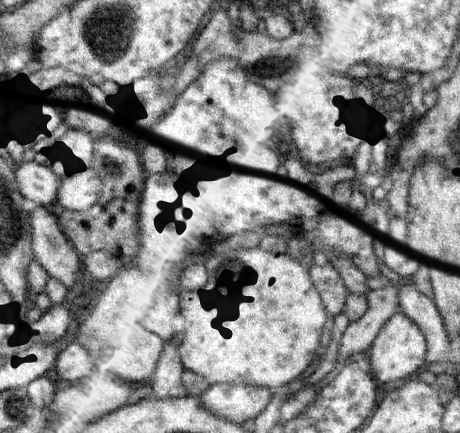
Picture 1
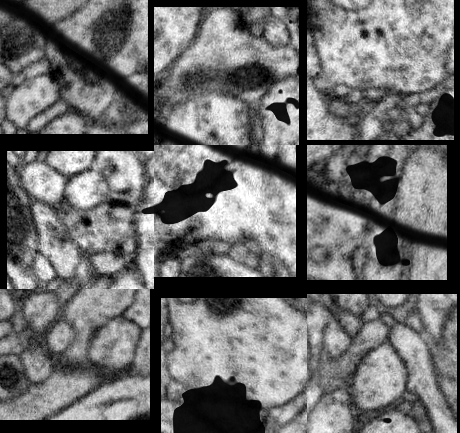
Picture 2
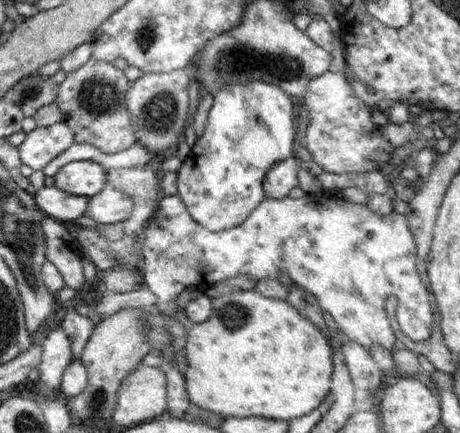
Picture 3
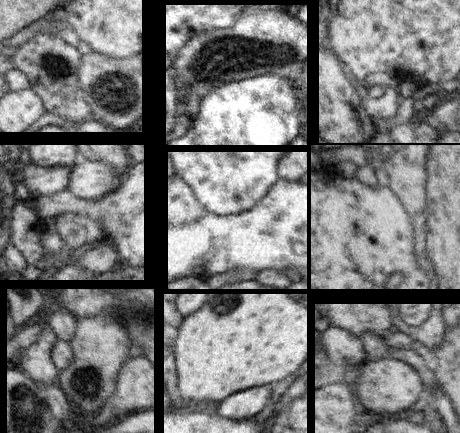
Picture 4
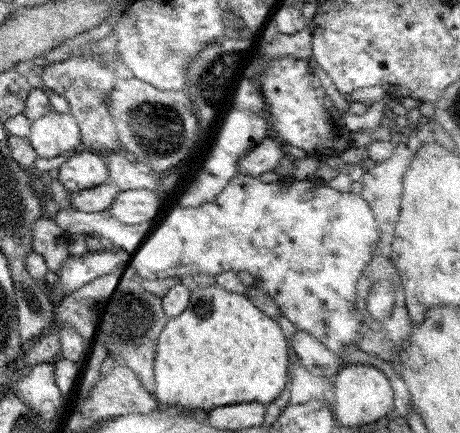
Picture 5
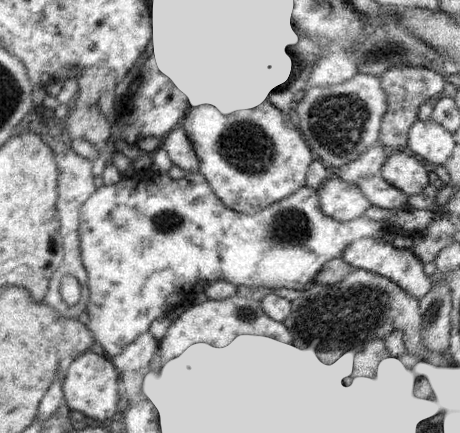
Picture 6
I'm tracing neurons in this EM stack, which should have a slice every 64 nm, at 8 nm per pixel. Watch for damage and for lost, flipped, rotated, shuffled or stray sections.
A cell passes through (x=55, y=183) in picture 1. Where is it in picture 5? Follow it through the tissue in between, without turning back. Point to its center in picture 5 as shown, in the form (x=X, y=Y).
(x=100, y=200)

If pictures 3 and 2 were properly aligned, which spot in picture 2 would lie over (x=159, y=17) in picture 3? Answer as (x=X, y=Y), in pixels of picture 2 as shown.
(x=123, y=24)

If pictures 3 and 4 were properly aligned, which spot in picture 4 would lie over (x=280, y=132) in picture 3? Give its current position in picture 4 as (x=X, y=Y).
(x=287, y=114)

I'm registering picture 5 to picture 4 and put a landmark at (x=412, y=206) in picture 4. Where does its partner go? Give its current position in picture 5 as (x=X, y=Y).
(x=384, y=215)

